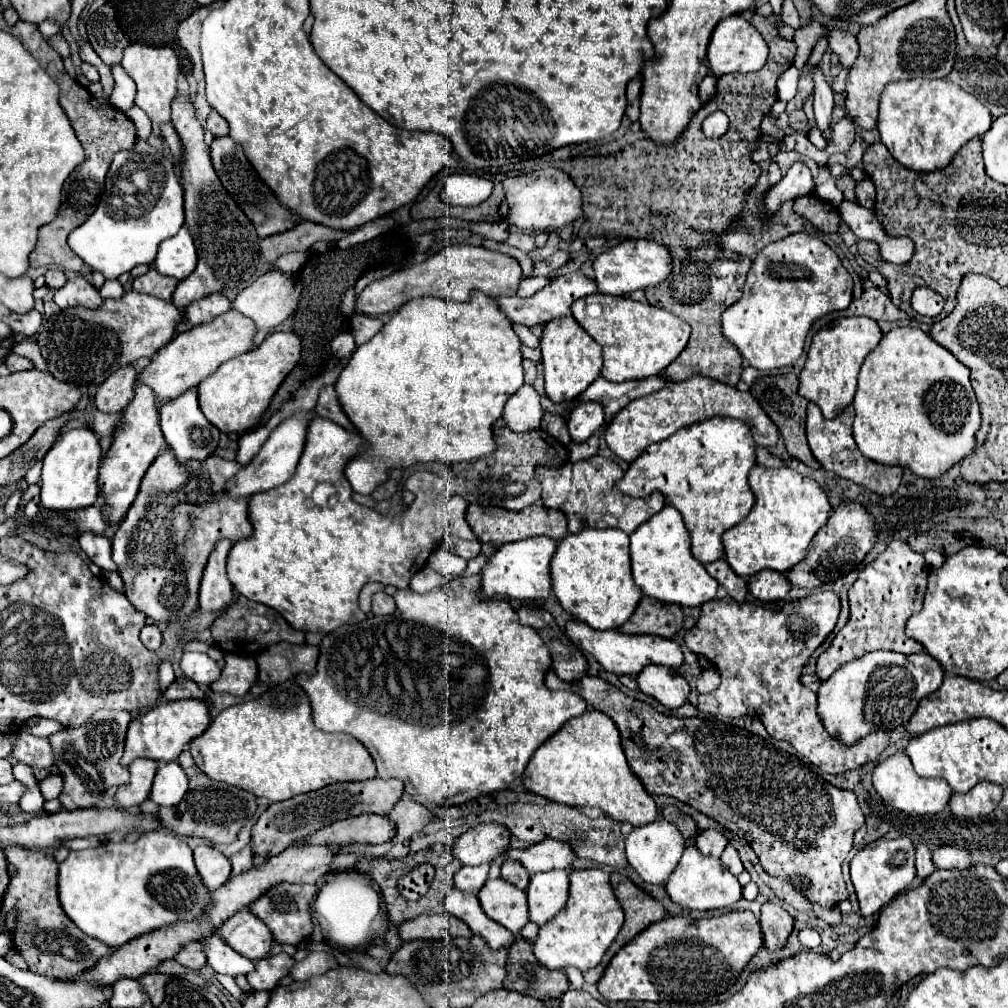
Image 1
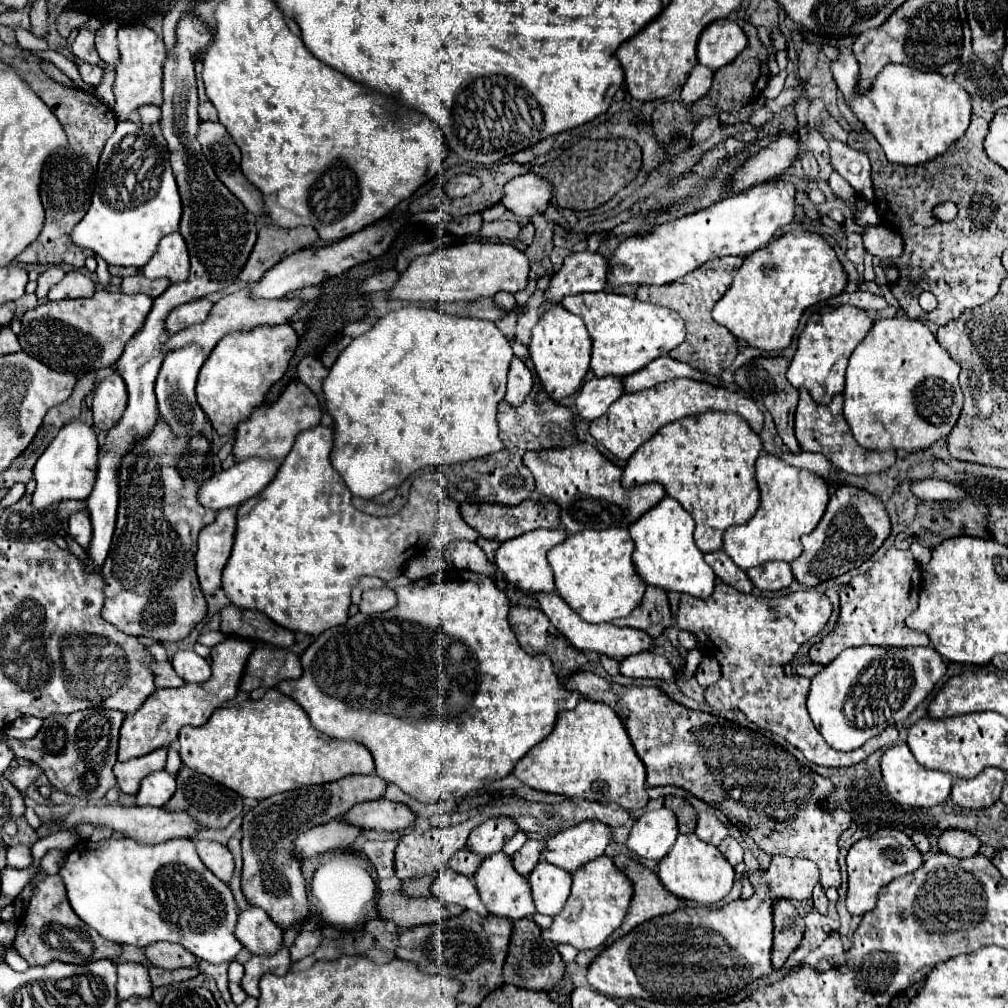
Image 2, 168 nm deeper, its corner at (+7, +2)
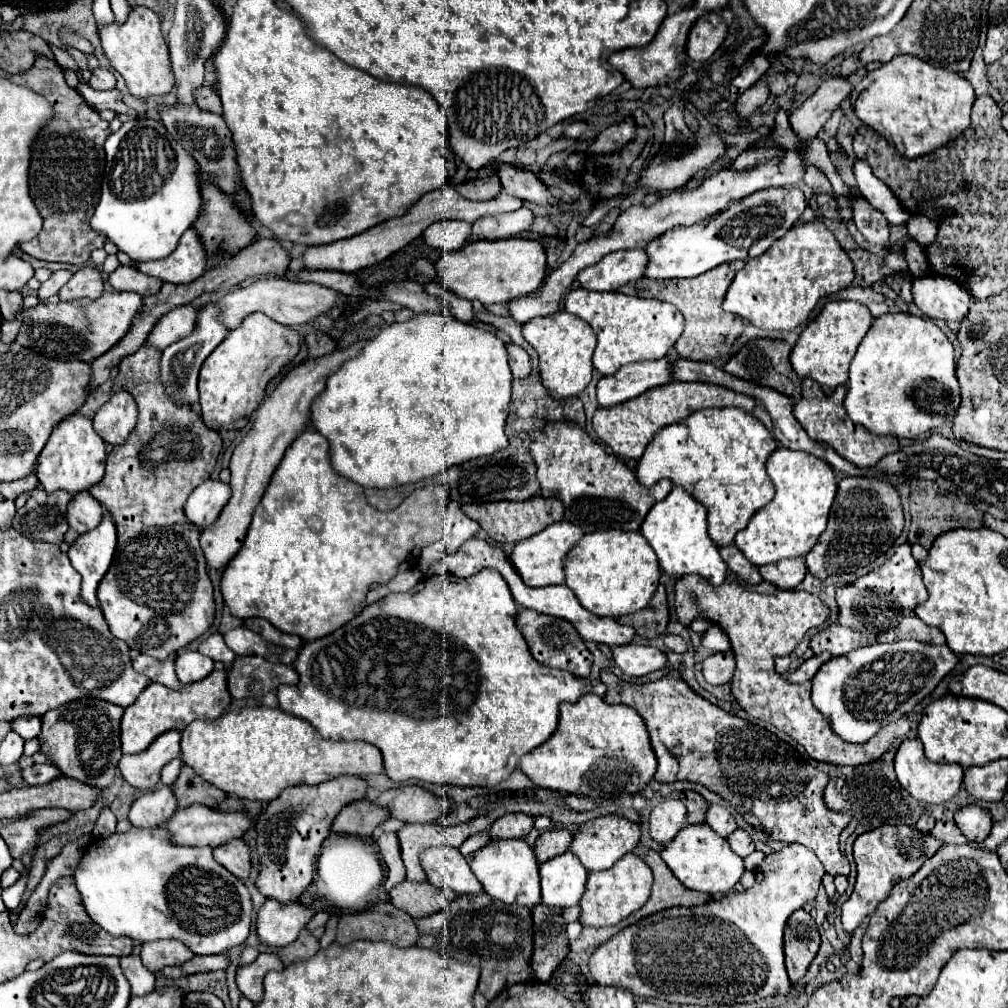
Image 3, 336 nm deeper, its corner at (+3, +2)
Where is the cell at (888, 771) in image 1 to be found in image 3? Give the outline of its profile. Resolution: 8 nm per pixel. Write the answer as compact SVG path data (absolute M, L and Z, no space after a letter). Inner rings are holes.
M919 738L913 740L903 740L897 754L895 754L895 772L897 778L901 782L901 786L919 802L925 804L943 804L947 800L951 800L963 782L963 766L959 764L937 764L931 762L925 752L923 752L923 744Z

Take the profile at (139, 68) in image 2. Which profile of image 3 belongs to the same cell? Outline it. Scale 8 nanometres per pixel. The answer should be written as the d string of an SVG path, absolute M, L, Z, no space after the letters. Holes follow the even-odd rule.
M145 6L131 8L123 24L111 22L107 26L101 26L99 40L109 64L125 78L127 88L133 96L147 98L153 94L167 94L173 88L175 74L171 70L169 48L161 34L161 20L153 10Z

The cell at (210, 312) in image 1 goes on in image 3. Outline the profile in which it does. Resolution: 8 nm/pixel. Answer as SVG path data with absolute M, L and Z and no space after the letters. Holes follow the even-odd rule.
M193 306L175 308L173 312L159 318L159 322L153 326L147 338L147 344L165 350L173 342L179 342L181 338L189 336L189 332L193 332L195 320L197 320L197 308Z

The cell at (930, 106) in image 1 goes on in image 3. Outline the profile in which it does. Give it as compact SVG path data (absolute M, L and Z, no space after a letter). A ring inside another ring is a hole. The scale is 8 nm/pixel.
M901 54L901 56L895 56L891 62L883 64L881 68L871 70L853 88L853 94L849 98L855 108L855 114L865 124L877 130L883 138L887 138L901 154L905 154L907 158L915 158L915 156L921 156L921 154L927 154L945 146L947 142L951 142L953 138L957 138L969 128L975 92L973 92L973 86L961 74L949 72L945 68L935 68L917 56Z

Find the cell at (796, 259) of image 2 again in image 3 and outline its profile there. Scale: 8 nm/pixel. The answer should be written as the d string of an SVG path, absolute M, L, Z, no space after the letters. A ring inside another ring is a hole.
M819 220L797 222L777 246L749 260L731 282L723 310L765 330L793 330L807 320L819 298L847 288L855 278L853 262Z

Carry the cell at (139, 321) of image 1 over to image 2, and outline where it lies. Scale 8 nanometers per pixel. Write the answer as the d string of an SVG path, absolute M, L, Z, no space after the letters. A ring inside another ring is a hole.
M97 290L93 298L45 302L27 310L21 318L19 344L25 354L43 362L55 372L67 372L77 378L111 368L123 354L125 344L143 328L153 306L145 294L123 294Z

